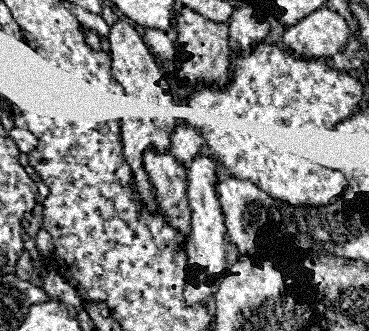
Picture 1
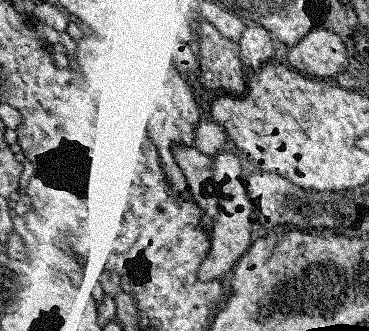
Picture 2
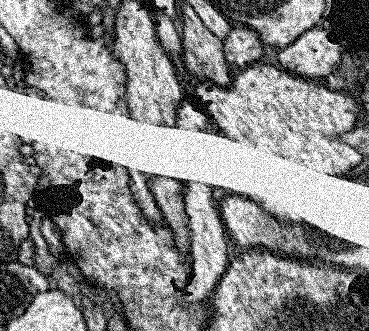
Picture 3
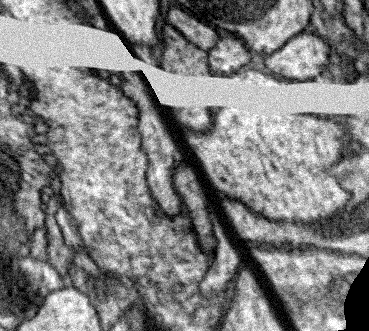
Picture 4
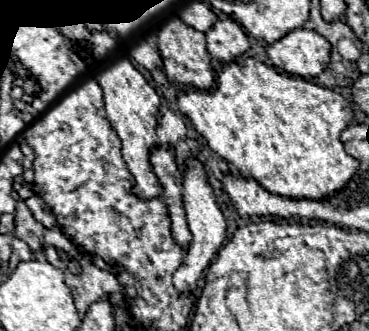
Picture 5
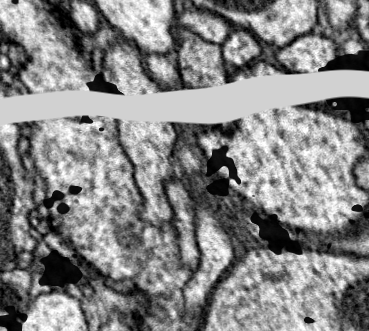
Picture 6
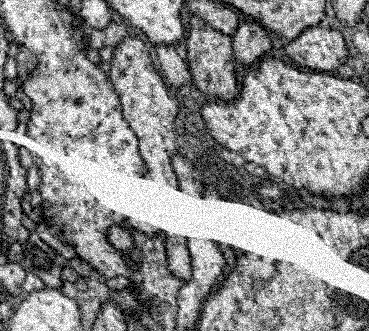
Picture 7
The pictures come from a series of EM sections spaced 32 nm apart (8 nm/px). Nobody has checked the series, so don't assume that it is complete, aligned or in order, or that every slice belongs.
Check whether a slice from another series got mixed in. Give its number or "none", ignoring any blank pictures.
none

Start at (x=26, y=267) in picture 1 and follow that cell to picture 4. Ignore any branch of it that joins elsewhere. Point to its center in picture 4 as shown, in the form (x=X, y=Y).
(x=39, y=241)

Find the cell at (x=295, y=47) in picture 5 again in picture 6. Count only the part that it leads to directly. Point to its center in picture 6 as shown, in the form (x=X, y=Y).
(x=311, y=56)

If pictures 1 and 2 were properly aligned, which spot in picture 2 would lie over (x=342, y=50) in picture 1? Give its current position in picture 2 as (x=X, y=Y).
(x=344, y=69)

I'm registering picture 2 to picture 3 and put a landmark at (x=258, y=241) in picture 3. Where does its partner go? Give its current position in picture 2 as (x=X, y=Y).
(x=285, y=217)

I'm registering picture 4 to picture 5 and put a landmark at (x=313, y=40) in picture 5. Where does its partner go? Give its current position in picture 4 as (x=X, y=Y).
(x=312, y=45)

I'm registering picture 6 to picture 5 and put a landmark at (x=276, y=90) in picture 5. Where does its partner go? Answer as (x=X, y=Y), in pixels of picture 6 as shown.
(x=291, y=122)

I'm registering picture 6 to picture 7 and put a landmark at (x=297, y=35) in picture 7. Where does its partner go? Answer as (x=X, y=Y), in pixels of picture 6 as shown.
(x=288, y=44)

